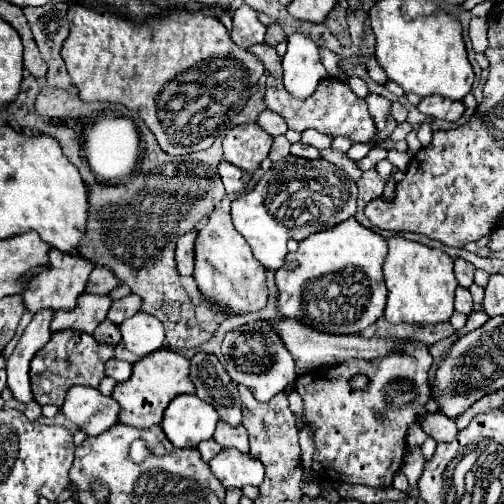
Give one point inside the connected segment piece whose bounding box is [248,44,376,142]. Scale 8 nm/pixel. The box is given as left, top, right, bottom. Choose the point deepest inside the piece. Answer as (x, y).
(333, 108)

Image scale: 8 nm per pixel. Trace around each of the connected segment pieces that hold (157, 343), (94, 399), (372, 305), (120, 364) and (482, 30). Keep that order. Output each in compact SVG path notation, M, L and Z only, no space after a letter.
M138 312L120 324L124 346L136 356L148 356L164 346L164 326L156 316Z
M72 386L62 410L88 436L98 436L118 422L120 406L112 396L104 396L96 388Z
M356 218L308 236L294 254L286 256L284 266L276 270L280 316L300 316L310 328L328 334L358 334L368 328L382 316L386 306L382 276L386 252L386 240L364 228Z
M112 358L106 362L106 376L114 378L116 382L126 382L132 374L132 364L130 362L124 362L124 360L118 360L118 358Z
M472 18L470 22L470 40L474 44L474 50L476 52L484 52L486 46L488 46L488 40L486 40L486 18Z

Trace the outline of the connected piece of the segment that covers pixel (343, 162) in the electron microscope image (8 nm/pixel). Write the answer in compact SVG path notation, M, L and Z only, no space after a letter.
M326 148L326 150L320 150L320 156L322 156L324 160L328 160L328 162L332 162L336 168L348 172L348 176L352 176L354 182L362 176L362 170L356 166L356 162L352 162L352 160L350 160L346 154L342 154L342 152L336 152L336 150L332 150L332 148Z

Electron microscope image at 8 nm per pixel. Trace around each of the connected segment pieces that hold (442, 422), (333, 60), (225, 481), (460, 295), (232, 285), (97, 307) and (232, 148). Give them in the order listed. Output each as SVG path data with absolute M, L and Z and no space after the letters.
M440 412L430 414L430 416L422 422L422 430L424 430L428 436L436 438L438 442L448 442L448 440L452 440L452 438L458 434L456 422L454 422L454 420L448 420L446 416L440 416Z
M320 48L320 56L322 56L322 64L324 64L324 68L328 70L328 74L330 76L336 76L336 64L338 64L338 56L334 54L334 52L330 52L330 50L326 50L326 48Z
M222 448L208 464L224 488L242 488L246 484L260 486L264 480L262 462L236 448Z
M458 286L456 288L456 298L454 298L454 310L460 312L460 314L470 314L472 312L472 296L466 288Z
M214 210L198 230L194 244L194 280L208 304L226 304L232 314L258 312L268 302L266 268L254 258L248 242L236 232L228 212Z
M82 294L74 310L56 312L52 320L52 332L64 330L64 328L76 328L76 330L92 334L96 326L106 318L110 306L112 306L112 298L108 294L104 296Z
M256 122L240 124L230 128L224 136L224 160L252 174L268 156L270 146L272 136L264 132Z

